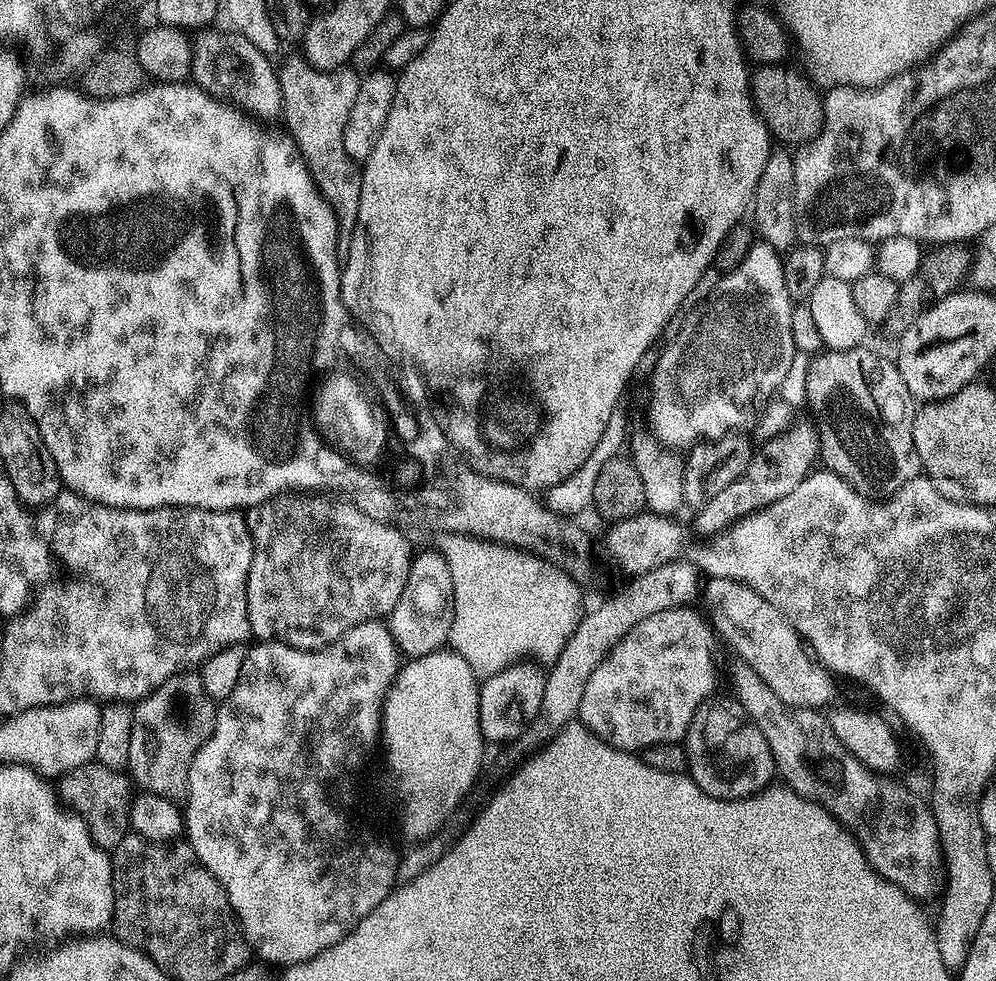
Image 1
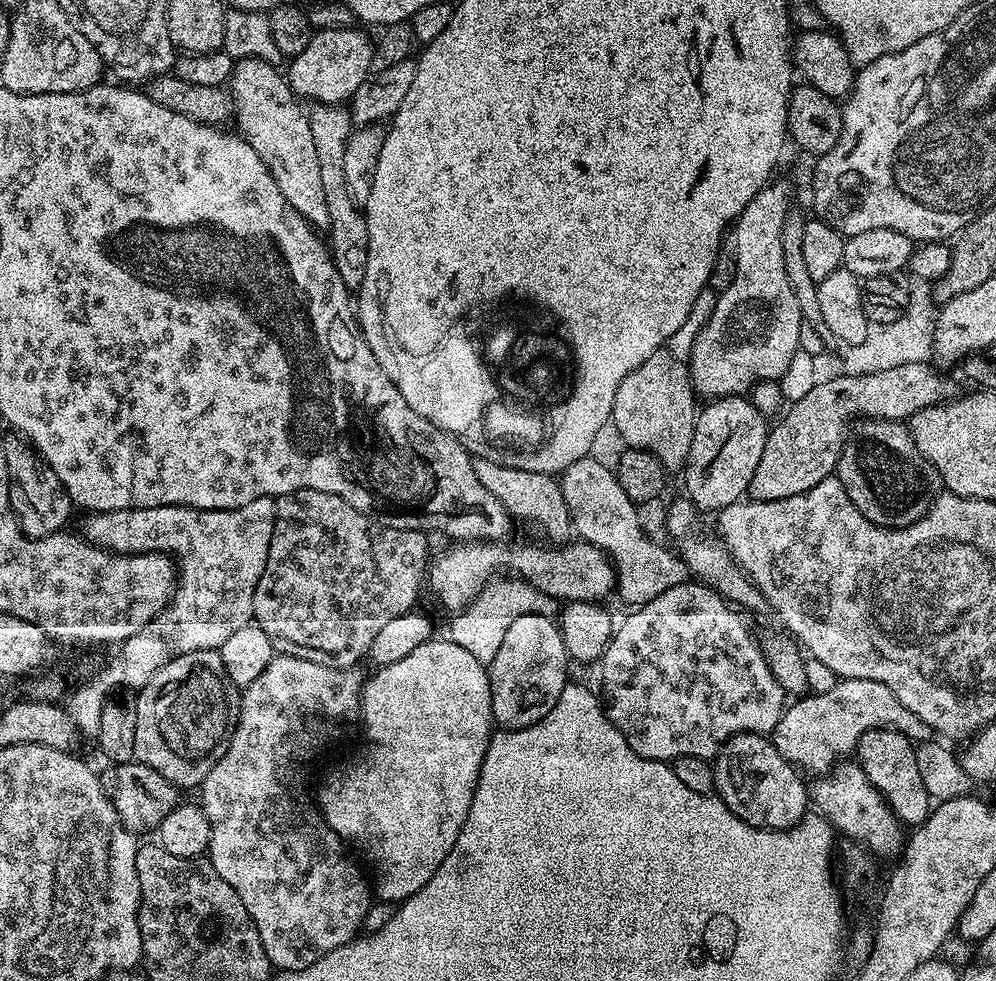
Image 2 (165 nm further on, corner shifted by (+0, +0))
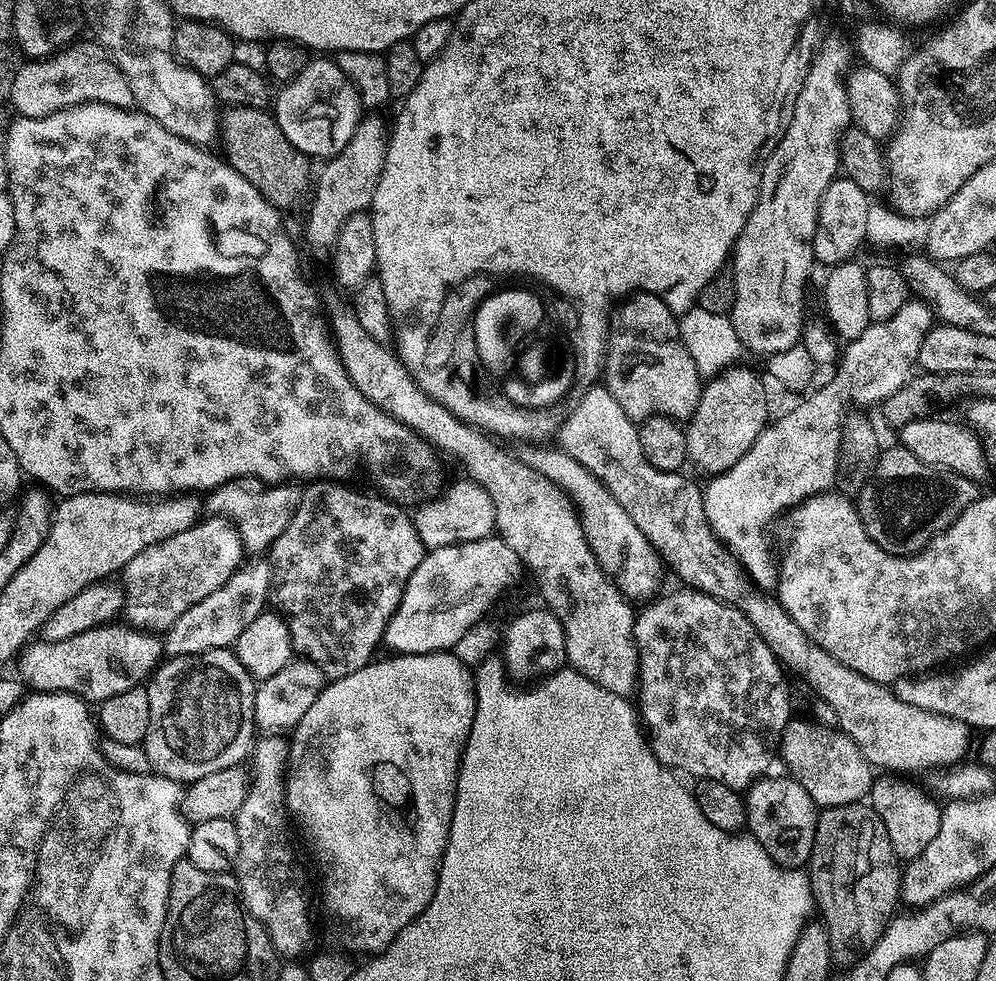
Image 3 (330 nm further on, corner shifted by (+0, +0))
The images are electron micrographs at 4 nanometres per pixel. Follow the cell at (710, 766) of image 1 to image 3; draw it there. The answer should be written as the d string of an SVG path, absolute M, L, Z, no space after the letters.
M788 774L765 775L747 789L744 809L748 815L747 831L783 868L804 868L814 846L818 807L799 782Z

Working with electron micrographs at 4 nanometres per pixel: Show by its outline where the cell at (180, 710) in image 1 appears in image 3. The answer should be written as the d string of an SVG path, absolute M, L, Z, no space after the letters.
M215 648L202 654L165 659L152 673L146 687L150 698L150 726L142 747L155 775L177 782L191 782L218 770L237 767L249 759L258 732L257 685L232 648Z

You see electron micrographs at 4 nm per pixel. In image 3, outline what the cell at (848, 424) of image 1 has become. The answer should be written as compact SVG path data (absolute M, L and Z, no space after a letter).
M902 446L895 447L885 447L876 457L874 475L859 492L858 511L866 534L882 550L895 556L913 556L978 499L978 484L950 468L924 464Z

